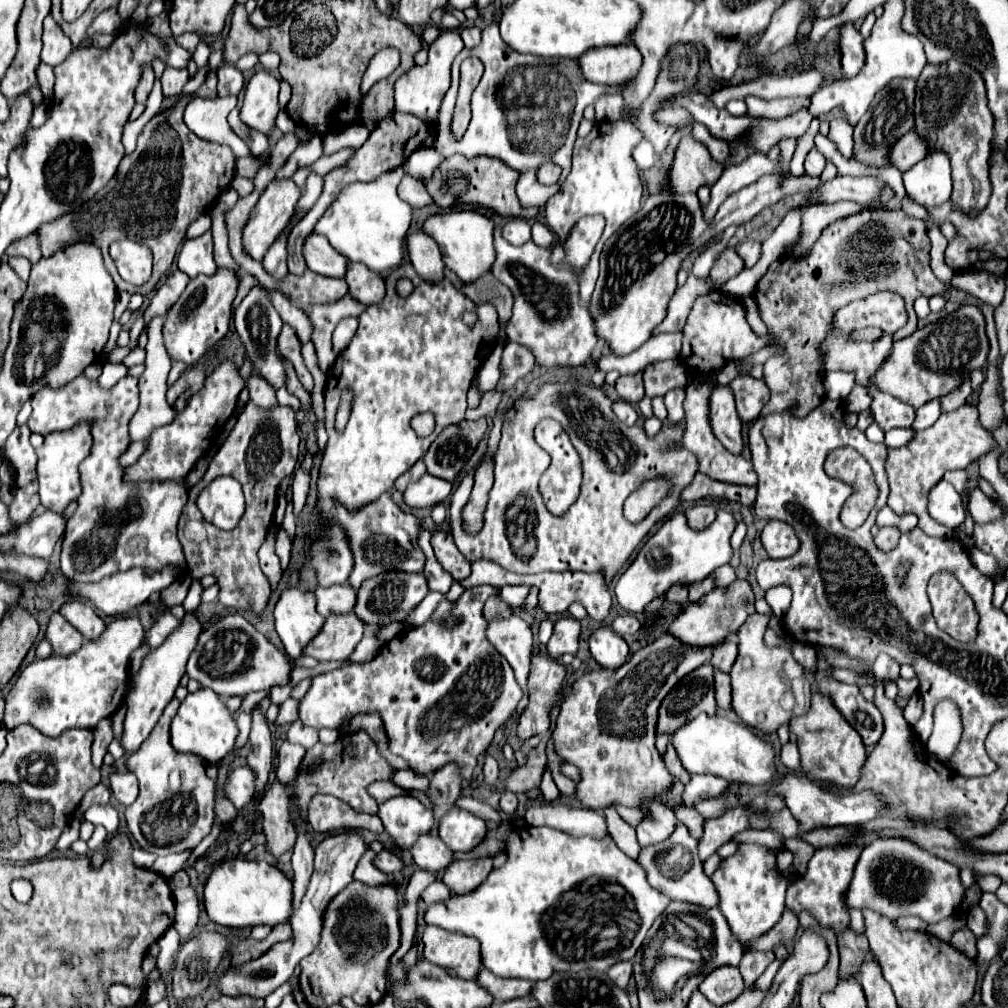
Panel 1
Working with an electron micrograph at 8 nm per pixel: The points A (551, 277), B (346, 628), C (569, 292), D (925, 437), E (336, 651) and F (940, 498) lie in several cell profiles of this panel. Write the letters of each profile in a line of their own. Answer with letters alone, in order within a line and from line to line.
A C
B E
D
F

